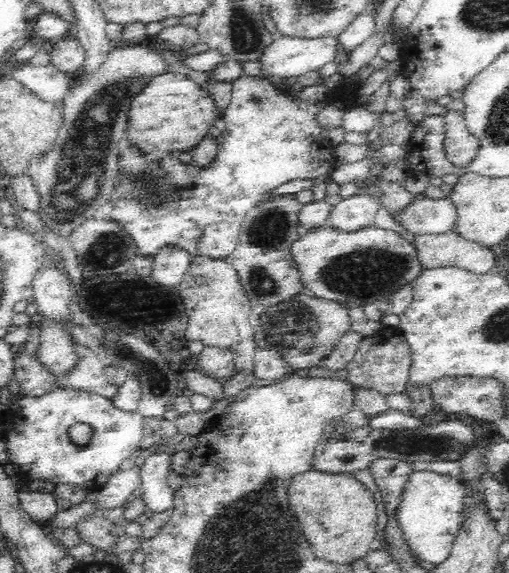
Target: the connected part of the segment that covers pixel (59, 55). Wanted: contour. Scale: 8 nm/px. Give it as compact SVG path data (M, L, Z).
M66 36L55 44L50 53L50 62L59 72L75 77L85 64L85 47L78 38Z

